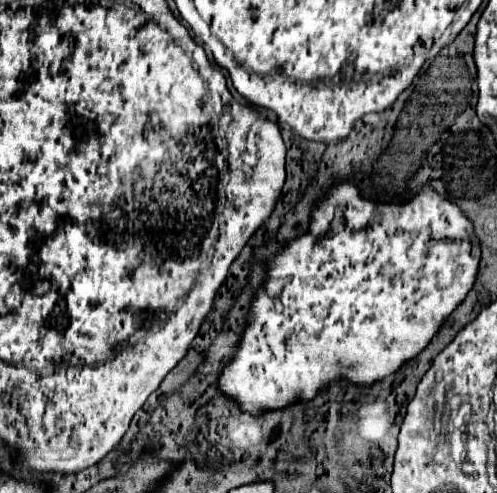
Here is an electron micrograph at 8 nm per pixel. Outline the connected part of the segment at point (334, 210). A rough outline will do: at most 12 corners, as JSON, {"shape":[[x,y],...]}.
{"shape":[[338,183],[218,381],[252,415],[416,357],[480,247]]}

